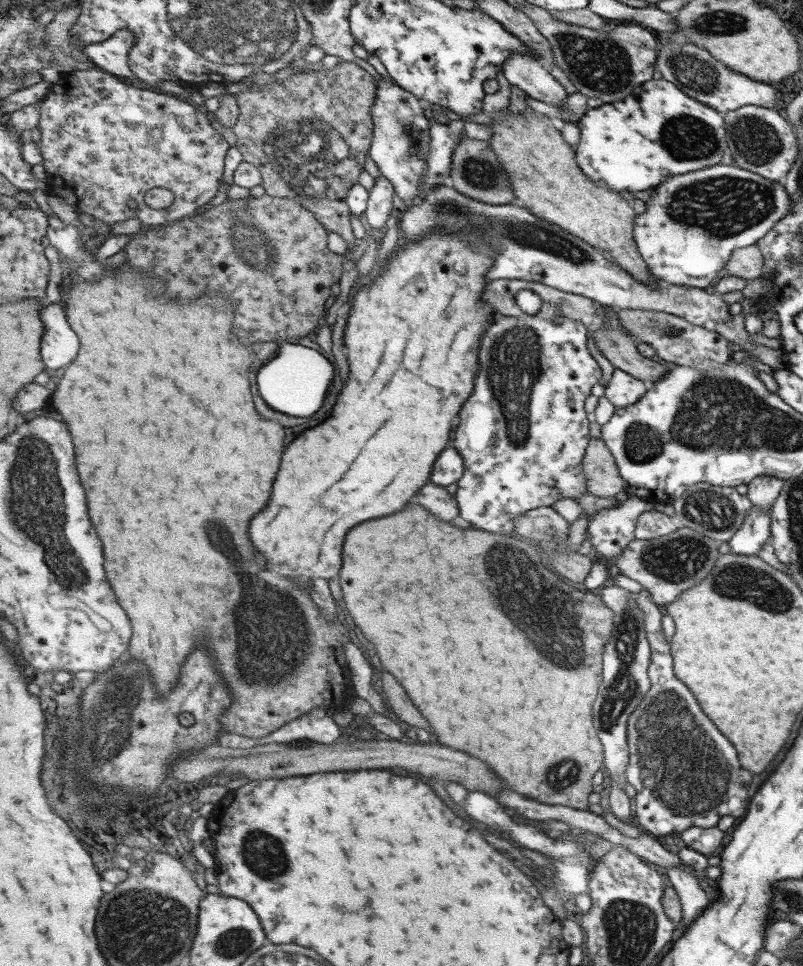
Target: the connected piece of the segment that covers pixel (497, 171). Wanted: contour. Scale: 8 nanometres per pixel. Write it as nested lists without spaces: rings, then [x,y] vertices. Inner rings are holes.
[[[463,138],[456,146],[453,160],[451,185],[469,198],[477,199],[491,205],[509,205],[517,203],[516,191],[512,189],[512,183],[508,172],[503,168],[502,162],[488,140],[476,140]]]

